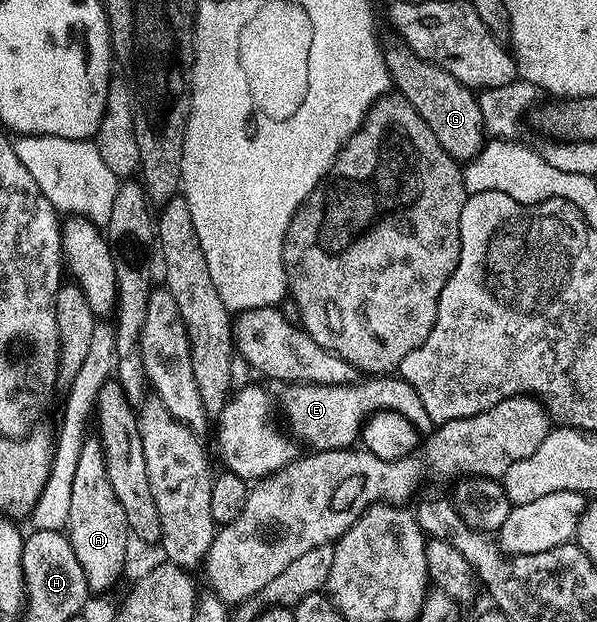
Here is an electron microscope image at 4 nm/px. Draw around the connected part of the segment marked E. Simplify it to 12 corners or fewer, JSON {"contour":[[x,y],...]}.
{"contour":[[397,374],[288,384],[280,412],[314,452],[349,449],[378,412],[436,427]]}

